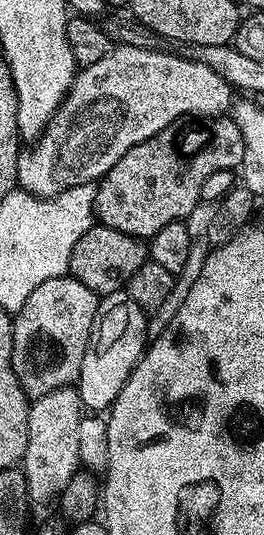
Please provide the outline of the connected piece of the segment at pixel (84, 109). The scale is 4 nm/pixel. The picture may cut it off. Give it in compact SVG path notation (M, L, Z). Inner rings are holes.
M119 44L112 47L105 58L86 65L76 75L59 108L51 115L41 135L31 149L20 151L17 162L18 187L32 196L55 196L73 186L95 184L133 146L153 138L169 125L184 118L202 118L224 115L232 107L233 89L217 74L201 62L186 60L174 51L163 52L159 48L142 48Z

